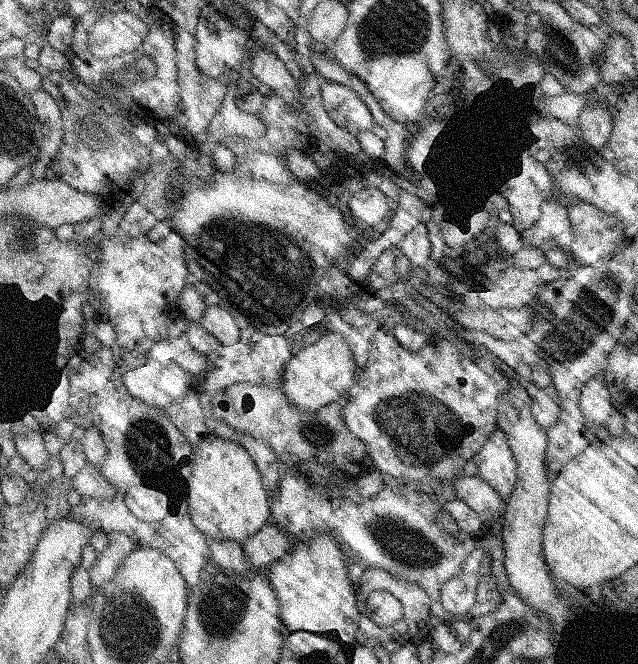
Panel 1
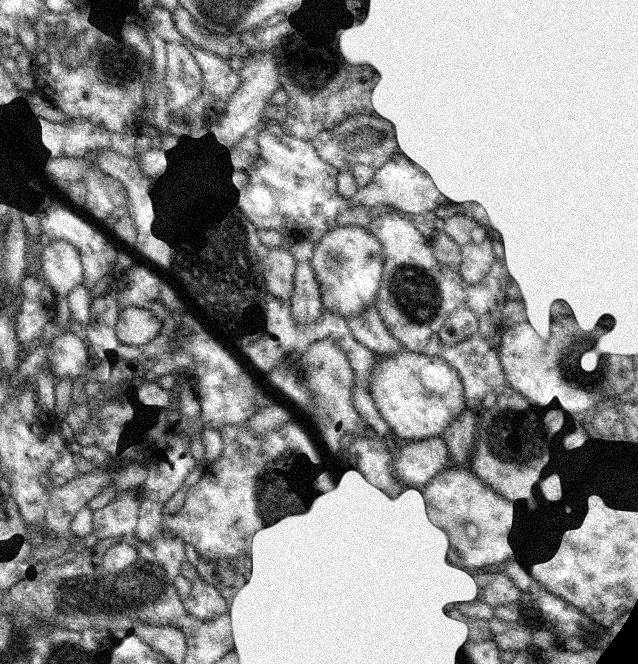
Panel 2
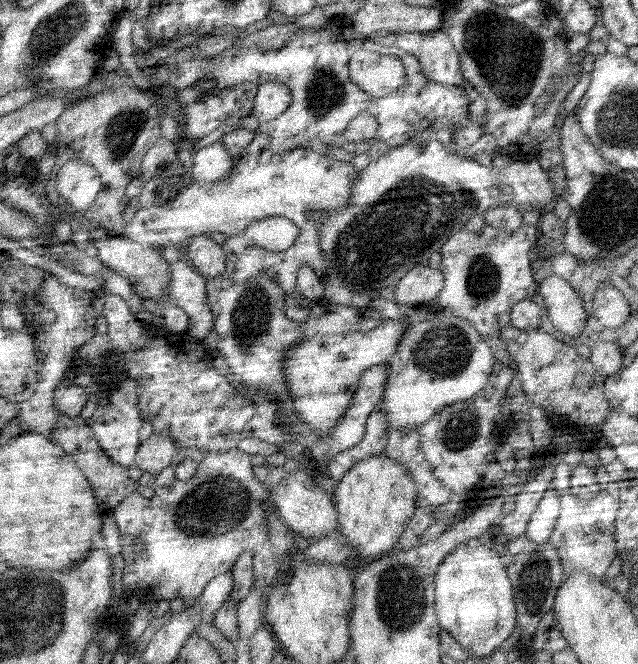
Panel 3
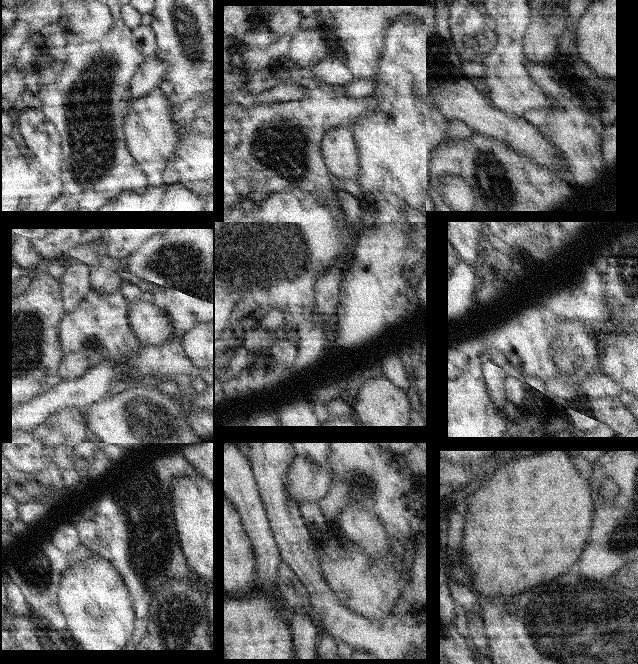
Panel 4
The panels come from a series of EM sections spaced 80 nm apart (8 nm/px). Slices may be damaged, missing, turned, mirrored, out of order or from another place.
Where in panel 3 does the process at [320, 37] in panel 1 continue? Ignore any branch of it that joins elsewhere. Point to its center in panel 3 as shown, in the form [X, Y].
[293, 0]

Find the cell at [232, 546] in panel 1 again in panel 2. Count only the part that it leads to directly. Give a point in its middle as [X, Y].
[458, 436]

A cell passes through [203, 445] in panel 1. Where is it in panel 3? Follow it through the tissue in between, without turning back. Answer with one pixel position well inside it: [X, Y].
[374, 500]

